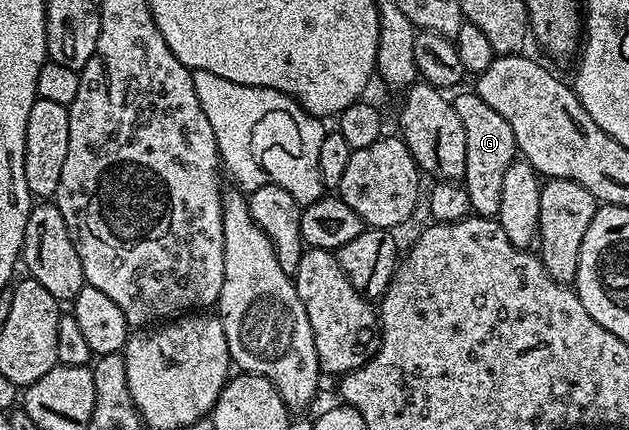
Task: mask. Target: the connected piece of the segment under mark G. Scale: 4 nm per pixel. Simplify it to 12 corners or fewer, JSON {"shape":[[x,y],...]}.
{"shape":[[475,91],[455,97],[466,130],[462,183],[477,216],[499,217],[518,156],[510,122]]}

